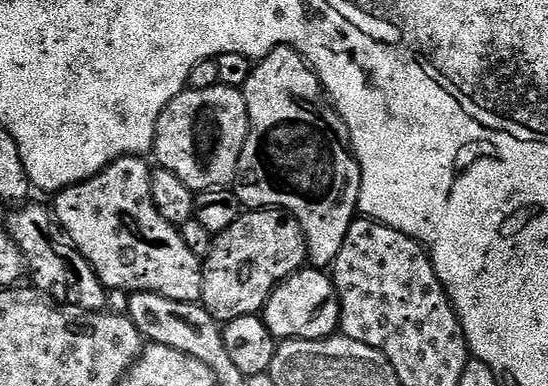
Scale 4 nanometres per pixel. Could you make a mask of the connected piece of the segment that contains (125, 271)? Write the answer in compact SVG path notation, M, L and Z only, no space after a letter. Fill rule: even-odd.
M127 155L125 159L114 160L94 178L59 192L55 196L56 222L60 224L64 235L76 246L78 253L86 257L100 279L100 284L109 292L149 291L162 297L170 297L170 301L200 303L204 280L202 260L190 253L190 248L180 235L180 228L166 221L162 213L158 213L158 205L154 205L154 193L151 192L153 168L148 167L148 161L144 157Z

